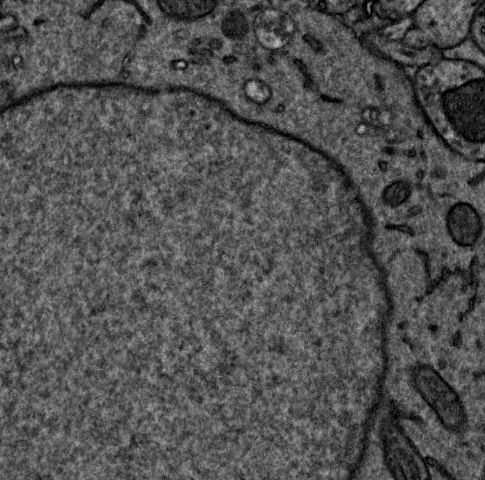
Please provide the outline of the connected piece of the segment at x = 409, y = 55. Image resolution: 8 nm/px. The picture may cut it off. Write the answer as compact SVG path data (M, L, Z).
M378 31L360 38L374 52L411 71L428 64L436 64L443 59L442 51L433 44L416 49L404 45L401 41L388 40Z

